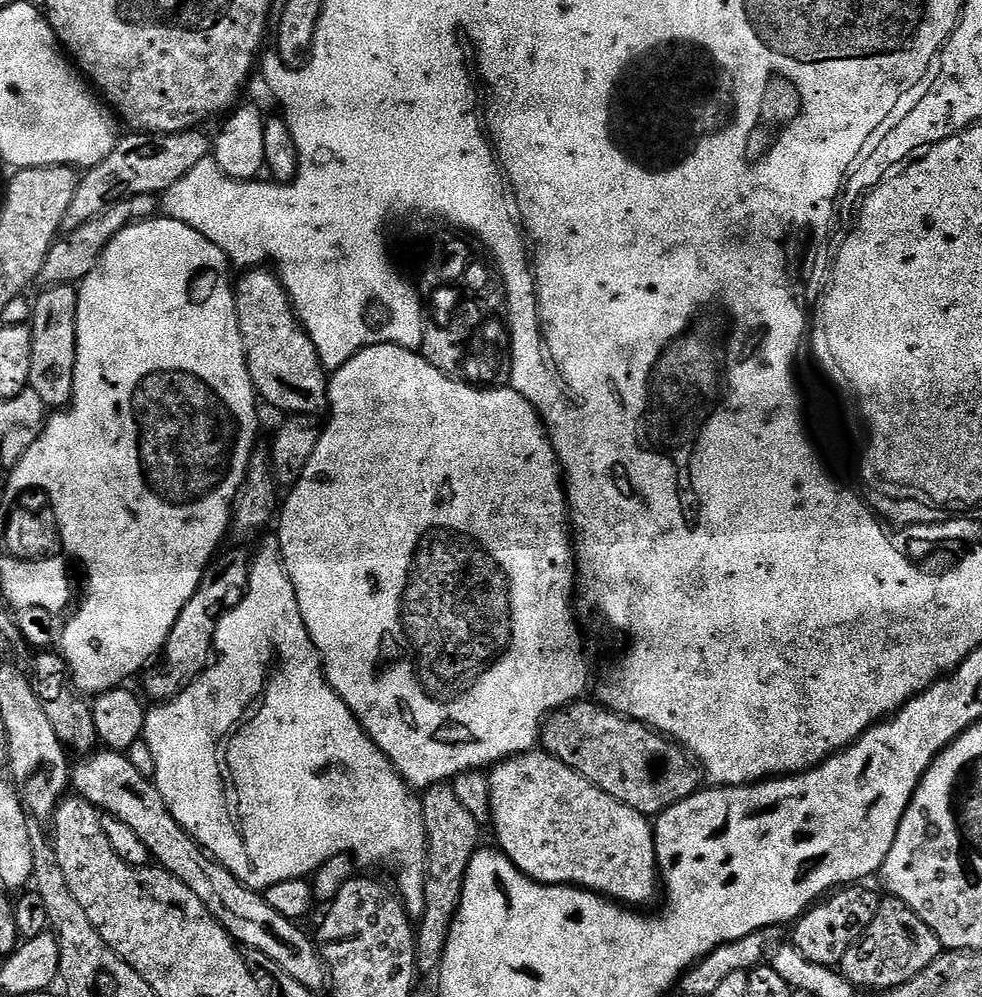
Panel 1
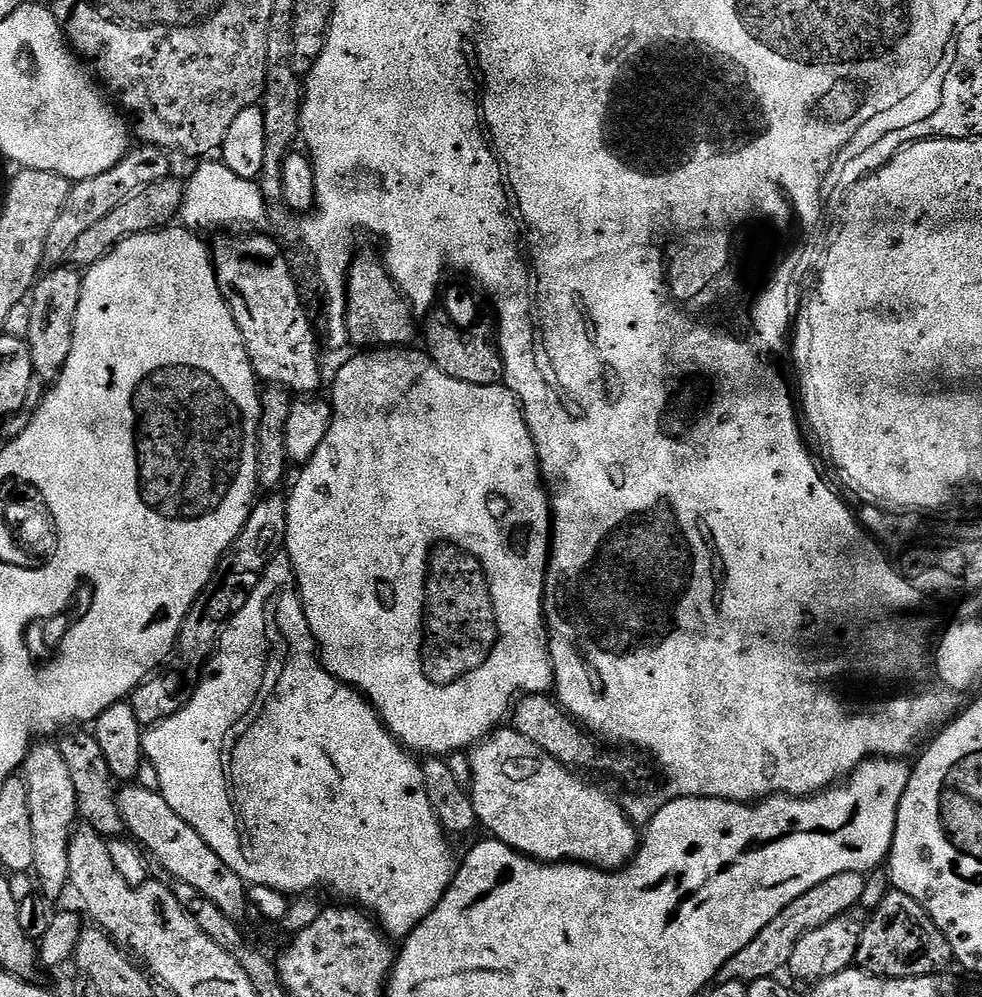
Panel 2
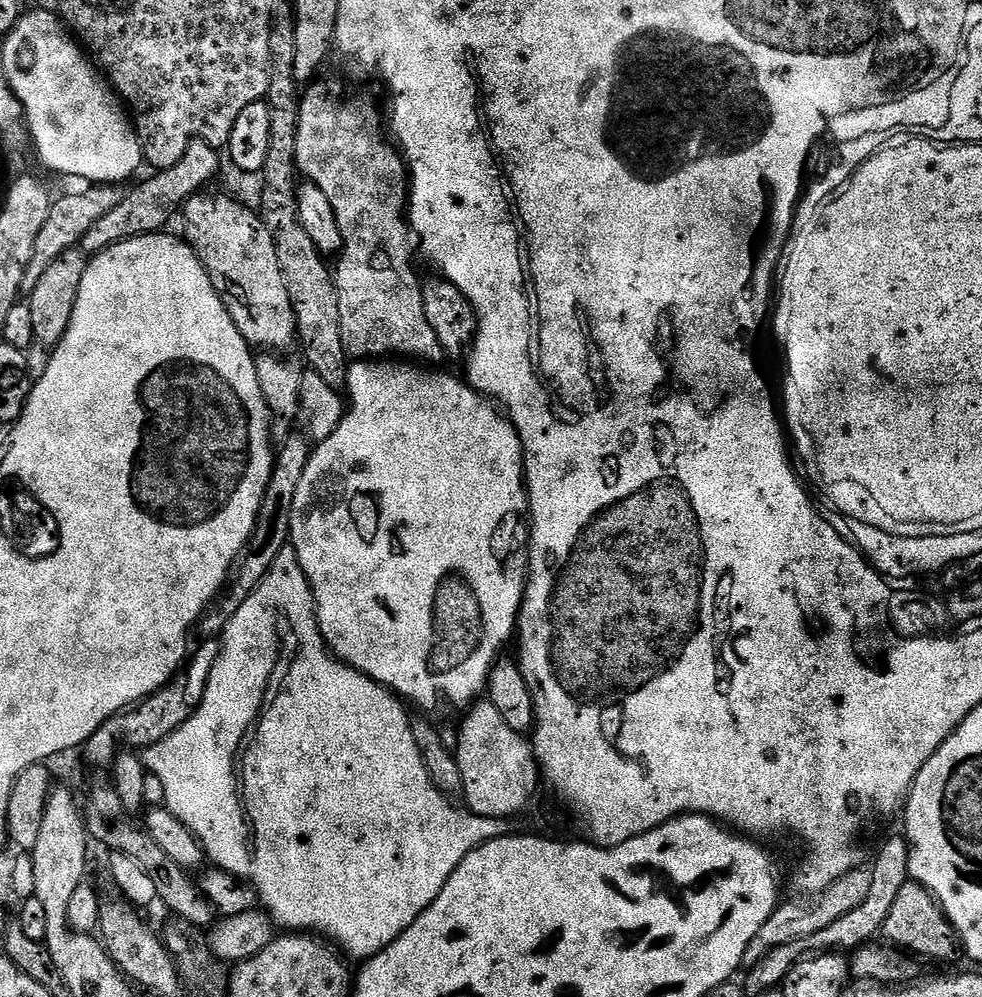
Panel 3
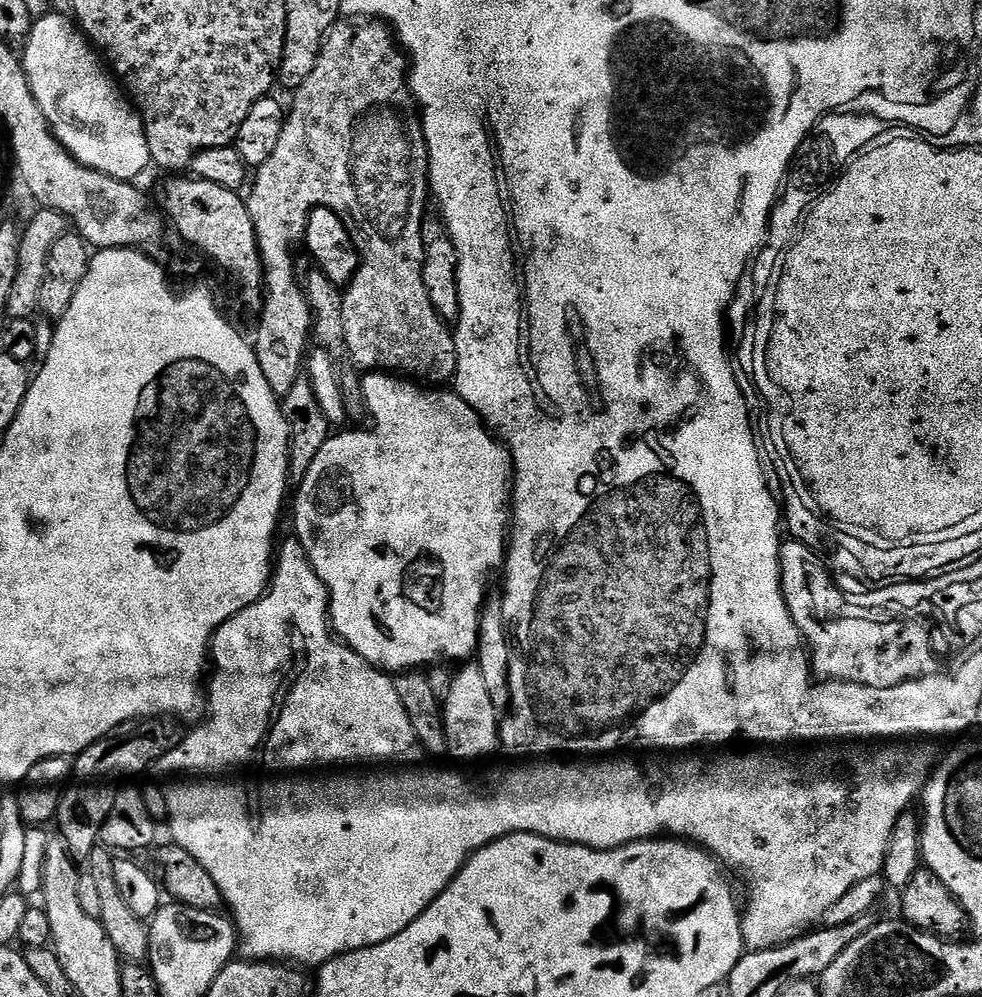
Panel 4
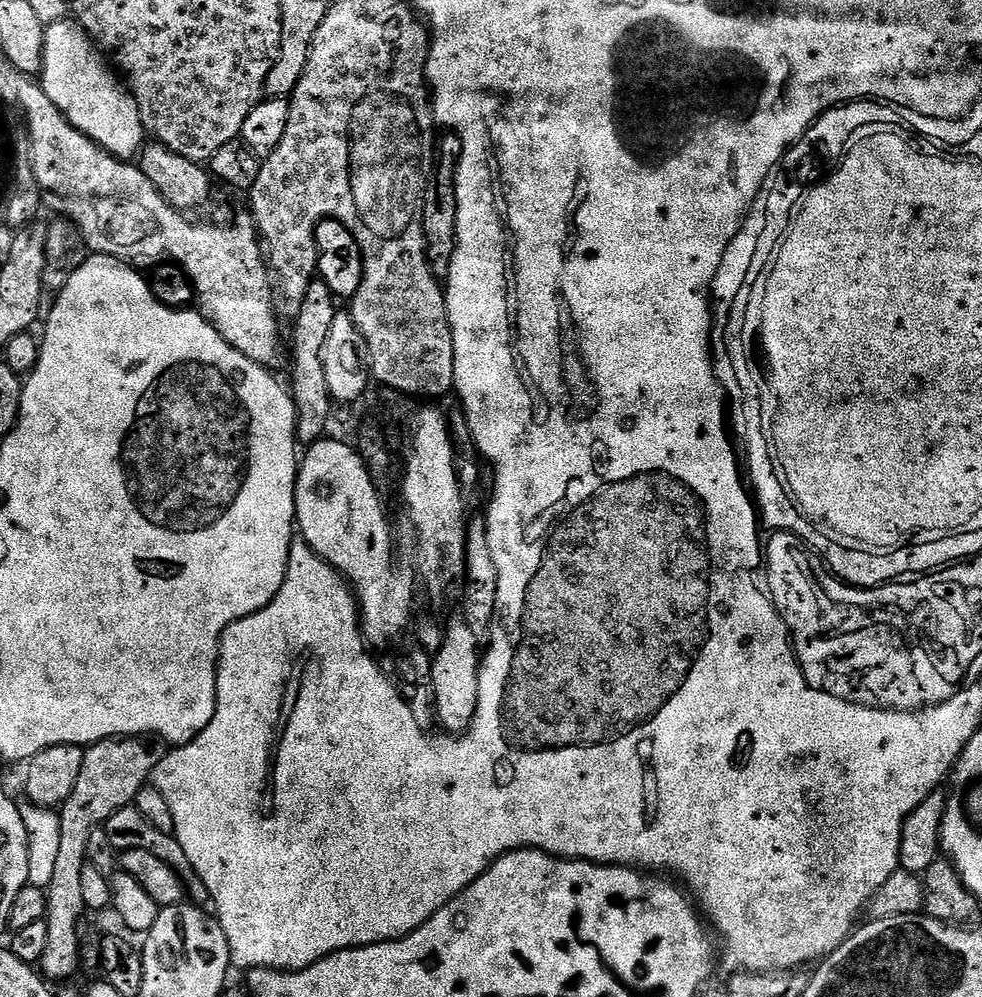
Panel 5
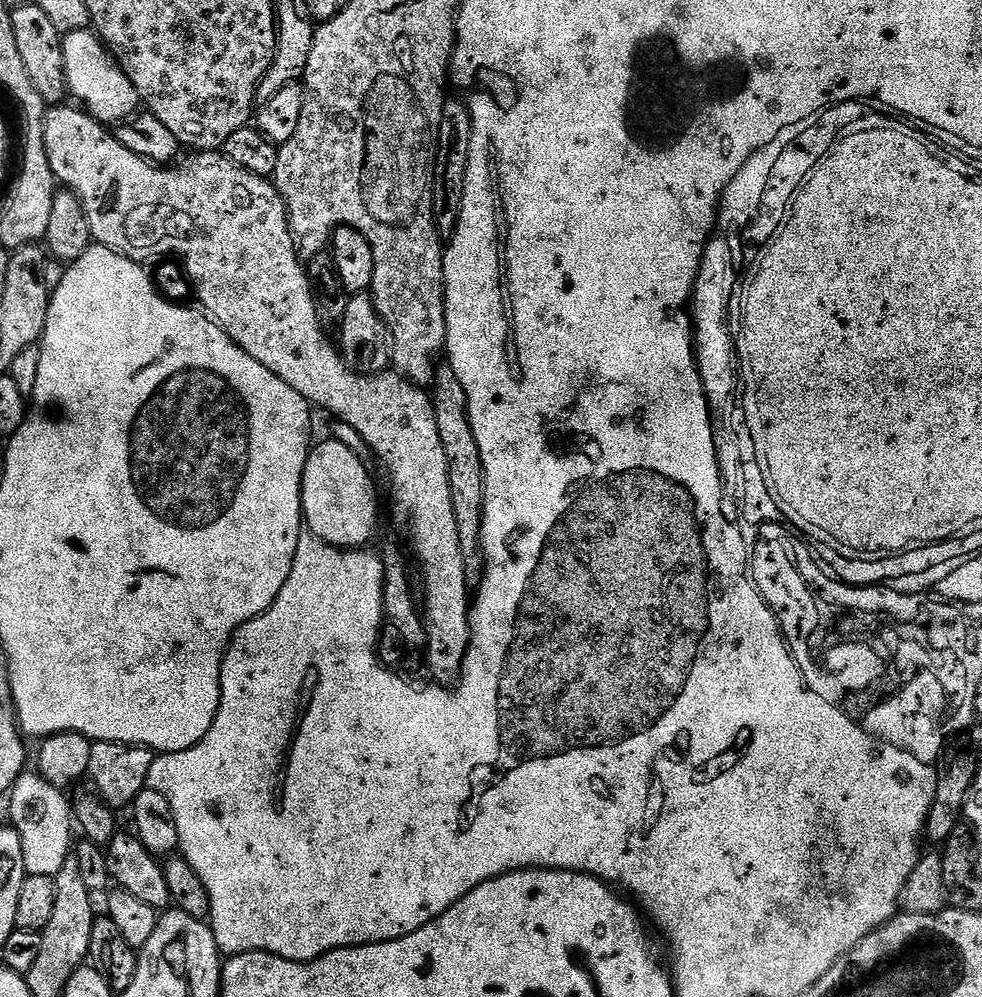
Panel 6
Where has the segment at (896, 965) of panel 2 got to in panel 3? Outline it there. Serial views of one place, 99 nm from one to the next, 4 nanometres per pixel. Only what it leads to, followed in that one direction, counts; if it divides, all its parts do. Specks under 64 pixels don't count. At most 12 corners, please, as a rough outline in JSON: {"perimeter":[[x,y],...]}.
{"perimeter":[[911,878],[882,936],[913,957],[955,958],[961,947],[931,892]]}

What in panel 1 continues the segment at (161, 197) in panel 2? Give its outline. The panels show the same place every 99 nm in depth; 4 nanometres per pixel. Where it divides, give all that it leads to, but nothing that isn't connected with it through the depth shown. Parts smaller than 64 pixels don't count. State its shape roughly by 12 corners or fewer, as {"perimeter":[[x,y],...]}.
{"perimeter":[[156,196],[109,204],[64,232],[39,283],[79,285],[119,232],[157,215]]}

